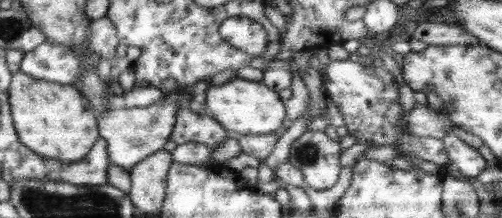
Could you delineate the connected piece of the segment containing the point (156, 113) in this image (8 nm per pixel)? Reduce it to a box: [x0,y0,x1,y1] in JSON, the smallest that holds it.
[97,81,209,171]

